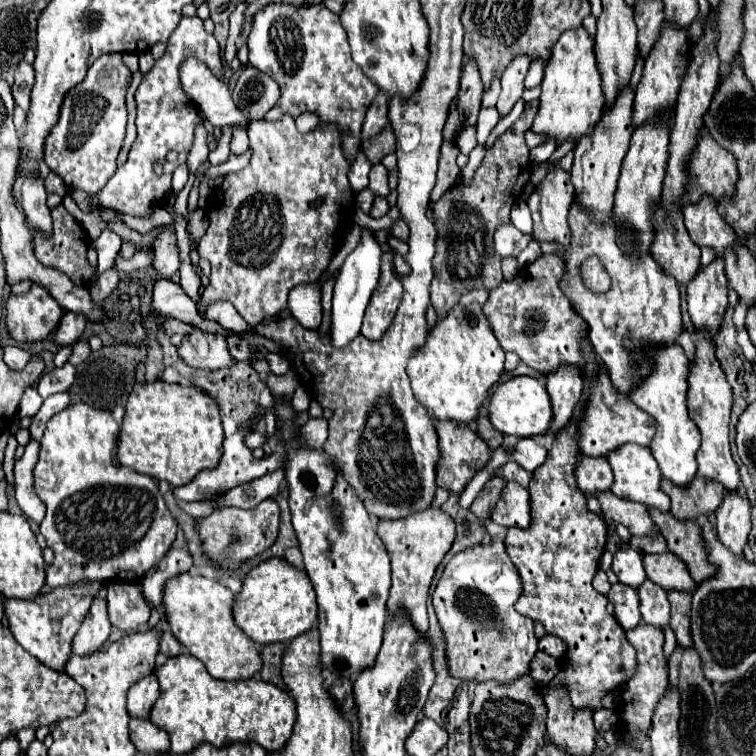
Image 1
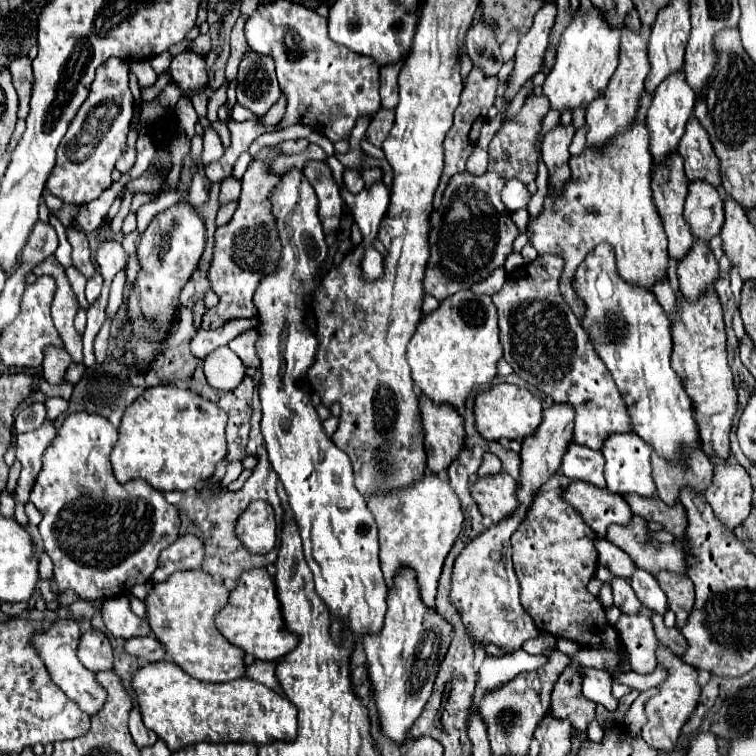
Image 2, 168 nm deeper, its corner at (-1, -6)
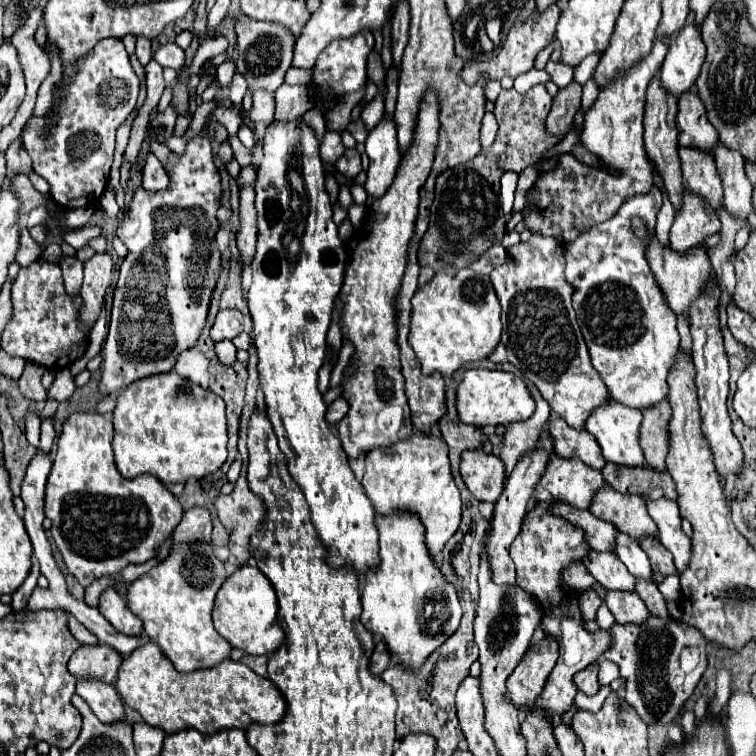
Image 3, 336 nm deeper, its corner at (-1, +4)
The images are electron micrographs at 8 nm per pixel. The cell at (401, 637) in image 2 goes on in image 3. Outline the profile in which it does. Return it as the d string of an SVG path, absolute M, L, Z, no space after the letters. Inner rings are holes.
M375 513L375 525L379 531L379 565L375 569L369 569L363 577L363 591L361 591L361 623L371 633L377 633L387 643L393 659L401 665L407 665L411 669L419 669L425 659L451 637L451 633L459 627L461 621L461 605L457 591L451 581L441 573L433 557L429 557L429 549L425 549L425 529L413 517L413 513L393 513L393 517L381 517Z

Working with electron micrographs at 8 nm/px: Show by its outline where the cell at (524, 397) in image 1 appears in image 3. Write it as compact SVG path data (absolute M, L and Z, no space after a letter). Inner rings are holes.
M467 369L455 391L457 413L463 423L483 427L483 425L507 425L513 421L525 421L535 411L535 401L527 385L507 371L491 369Z

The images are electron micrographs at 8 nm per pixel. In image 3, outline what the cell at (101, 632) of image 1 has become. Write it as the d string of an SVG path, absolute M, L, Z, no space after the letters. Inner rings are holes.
M81 645L75 651L75 655L69 659L67 669L75 679L89 677L89 679L113 683L121 661L123 657L107 645L99 645L99 647Z

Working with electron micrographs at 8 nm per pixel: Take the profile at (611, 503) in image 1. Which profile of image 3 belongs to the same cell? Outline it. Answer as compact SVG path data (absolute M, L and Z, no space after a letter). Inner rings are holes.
M555 453L549 457L549 465L539 483L553 495L553 499L577 509L589 509L595 491L605 487L601 471L595 471L577 459L557 457Z

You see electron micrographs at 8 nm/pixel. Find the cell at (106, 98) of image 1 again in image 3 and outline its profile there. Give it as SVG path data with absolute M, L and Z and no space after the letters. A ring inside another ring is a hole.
M101 39L89 57L77 61L77 73L55 85L61 103L53 117L31 117L23 131L23 145L33 161L33 171L49 183L49 197L65 209L95 205L107 189L115 151L115 131L131 115L139 95L139 77L135 75L121 39Z

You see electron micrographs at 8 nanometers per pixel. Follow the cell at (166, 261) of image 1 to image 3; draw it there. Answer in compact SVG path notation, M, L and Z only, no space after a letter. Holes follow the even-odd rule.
M203 135L189 139L183 155L169 155L165 171L171 179L169 189L147 191L139 187L117 227L117 237L125 243L129 253L125 255L119 267L119 281L113 293L113 315L109 335L101 349L101 395L115 395L119 389L127 387L137 379L171 371L177 363L177 357L183 351L195 347L207 323L211 295L223 267L221 253L215 245L215 233L219 229L217 209L221 203L221 175L213 161L211 139Z

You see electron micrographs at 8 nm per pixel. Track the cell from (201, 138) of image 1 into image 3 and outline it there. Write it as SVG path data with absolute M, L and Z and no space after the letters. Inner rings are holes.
M165 43L157 49L153 57L161 67L171 67L175 71L181 71L185 65L185 53L177 43Z

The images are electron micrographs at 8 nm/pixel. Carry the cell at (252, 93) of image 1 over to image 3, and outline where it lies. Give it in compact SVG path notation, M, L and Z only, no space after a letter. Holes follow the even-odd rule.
M239 15L235 21L235 31L239 45L239 55L235 57L237 71L247 79L247 85L253 91L261 87L267 91L277 91L283 85L283 77L293 59L295 41L289 37L289 29L285 29L285 25L277 25L275 21L253 21L245 15Z

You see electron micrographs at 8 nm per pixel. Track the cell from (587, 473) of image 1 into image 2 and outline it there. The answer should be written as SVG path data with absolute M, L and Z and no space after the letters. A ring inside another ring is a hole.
M571 443L563 457L561 471L571 479L581 479L595 487L605 487L603 465L605 461L603 461L601 451L593 451L577 443Z

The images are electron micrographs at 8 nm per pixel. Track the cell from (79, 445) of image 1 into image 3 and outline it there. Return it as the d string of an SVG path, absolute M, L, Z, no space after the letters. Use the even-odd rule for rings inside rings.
M73 413L57 441L57 455L47 479L45 515L53 521L51 535L65 559L69 573L83 585L91 585L101 575L113 575L131 563L145 563L155 557L155 547L179 525L183 507L177 497L153 475L141 475L133 481L121 477L113 463L113 423L103 415Z

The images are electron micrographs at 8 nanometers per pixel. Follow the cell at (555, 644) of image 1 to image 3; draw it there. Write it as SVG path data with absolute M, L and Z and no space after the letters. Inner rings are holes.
M647 617L641 625L619 625L611 629L611 645L603 653L603 659L613 661L625 679L625 701L639 713L645 723L669 725L681 711L683 703L691 697L695 685L707 667L705 637L701 631L681 621L661 621L661 617ZM683 647L699 647L701 661L691 673L683 673L679 667L679 653Z

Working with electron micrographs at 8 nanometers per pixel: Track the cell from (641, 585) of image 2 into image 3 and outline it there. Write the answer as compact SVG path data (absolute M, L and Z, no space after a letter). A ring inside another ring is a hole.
M617 531L617 537L615 537L615 555L625 563L625 567L629 569L631 575L643 577L643 579L651 581L649 559L647 559L645 551L639 547L639 543L633 541L633 537Z

